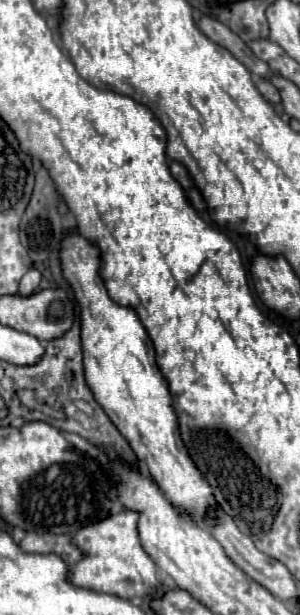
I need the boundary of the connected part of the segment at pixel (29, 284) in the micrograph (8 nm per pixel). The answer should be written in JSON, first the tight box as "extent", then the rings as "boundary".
{"extent":[19,268,41,296],"boundary":[[[31,268],[31,270],[21,278],[19,294],[21,294],[21,296],[29,296],[29,294],[33,294],[33,292],[37,290],[39,282],[41,282],[41,272],[35,270],[35,268]]]}

